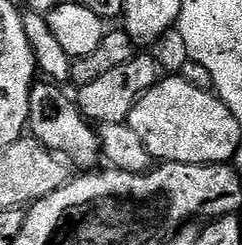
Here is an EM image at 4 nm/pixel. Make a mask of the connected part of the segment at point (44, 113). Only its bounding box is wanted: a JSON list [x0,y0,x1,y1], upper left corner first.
[28,81,100,169]

